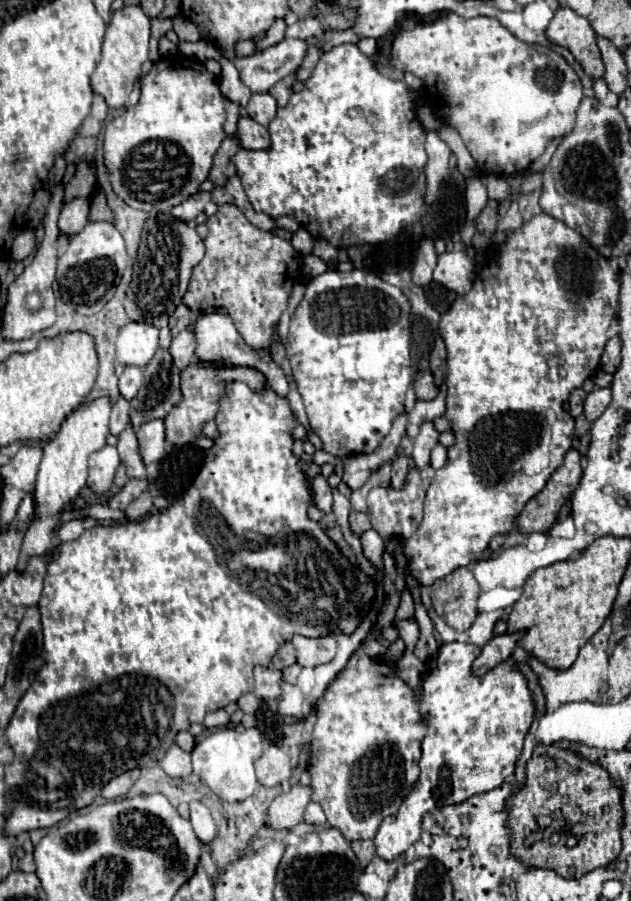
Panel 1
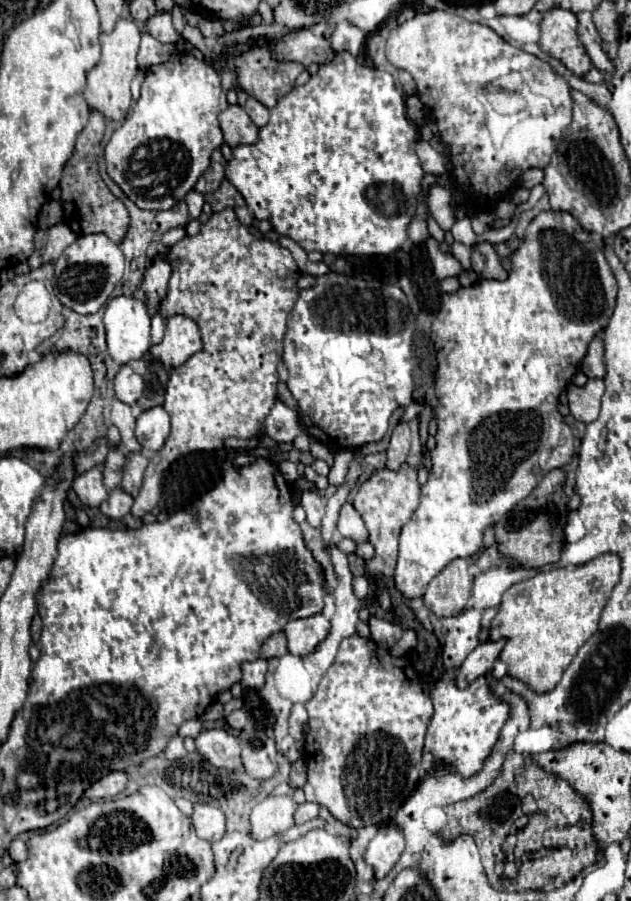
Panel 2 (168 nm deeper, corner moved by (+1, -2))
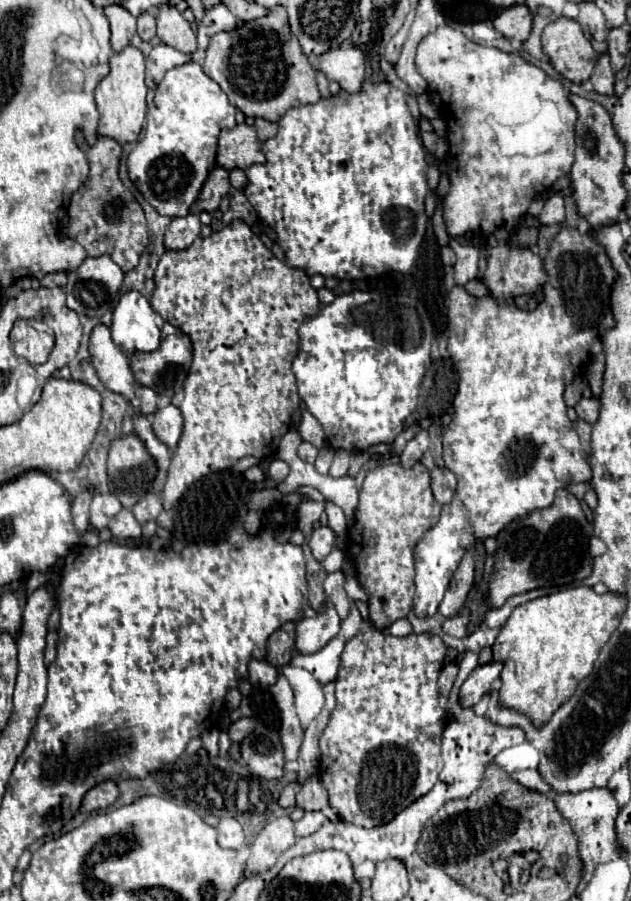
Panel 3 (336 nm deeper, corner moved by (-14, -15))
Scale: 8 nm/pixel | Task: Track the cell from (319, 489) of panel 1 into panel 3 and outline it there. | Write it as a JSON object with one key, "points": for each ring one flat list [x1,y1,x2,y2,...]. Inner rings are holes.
{"points":[[318,527,312,531,310,539,308,539,308,545,312,549,312,555,316,561,324,561,326,555,332,551,334,547,334,539,336,539,336,533,330,529,330,527]]}

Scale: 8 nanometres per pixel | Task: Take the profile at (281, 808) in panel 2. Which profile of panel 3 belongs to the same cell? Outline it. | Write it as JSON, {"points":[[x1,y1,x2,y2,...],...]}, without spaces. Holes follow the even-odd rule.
{"points":[[290,817,268,821,250,845,250,857,244,867,244,877,268,871,276,863,276,859,294,843,294,821]]}

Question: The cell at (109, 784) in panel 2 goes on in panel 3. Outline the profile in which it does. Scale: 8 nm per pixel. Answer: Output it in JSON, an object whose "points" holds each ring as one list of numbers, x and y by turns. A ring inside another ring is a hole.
{"points":[[102,781,96,787,92,787,80,805,80,811,98,811,98,809,106,809,108,805,112,805,118,799,118,787,114,781]]}

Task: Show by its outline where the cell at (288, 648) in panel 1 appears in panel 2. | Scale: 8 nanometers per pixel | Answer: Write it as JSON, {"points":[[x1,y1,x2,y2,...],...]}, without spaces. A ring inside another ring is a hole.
{"points":[[277,632,273,636,269,636,261,648,261,658,269,660,269,658,279,658,279,656,285,656,289,650,287,650,287,638,283,632]]}

